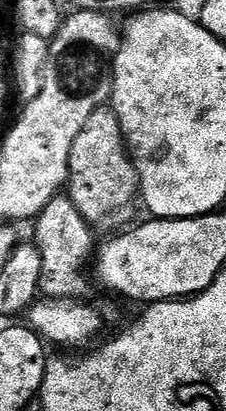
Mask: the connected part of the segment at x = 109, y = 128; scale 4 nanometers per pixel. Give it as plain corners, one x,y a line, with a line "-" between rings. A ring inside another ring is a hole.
108,107
100,108
87,118
87,126
83,126
79,138
75,138
75,146
71,146
67,196
90,226
98,226
108,216
127,211
133,199
138,199
139,181
133,158
129,155
119,118

